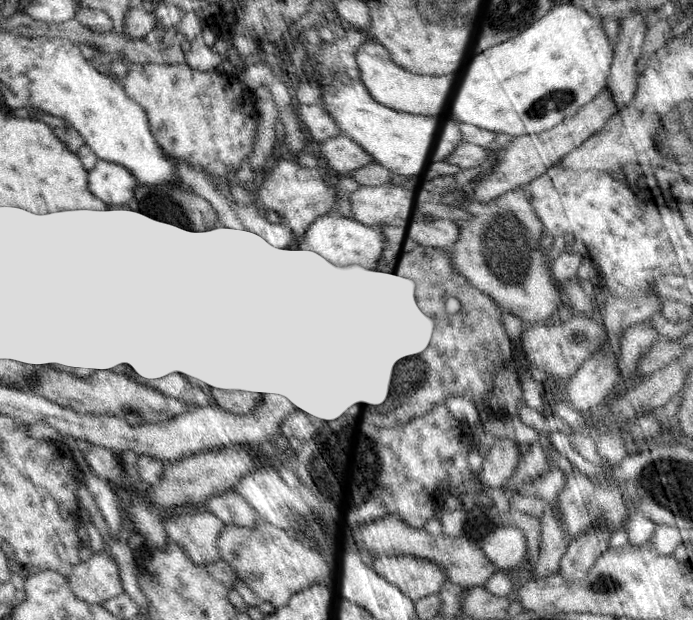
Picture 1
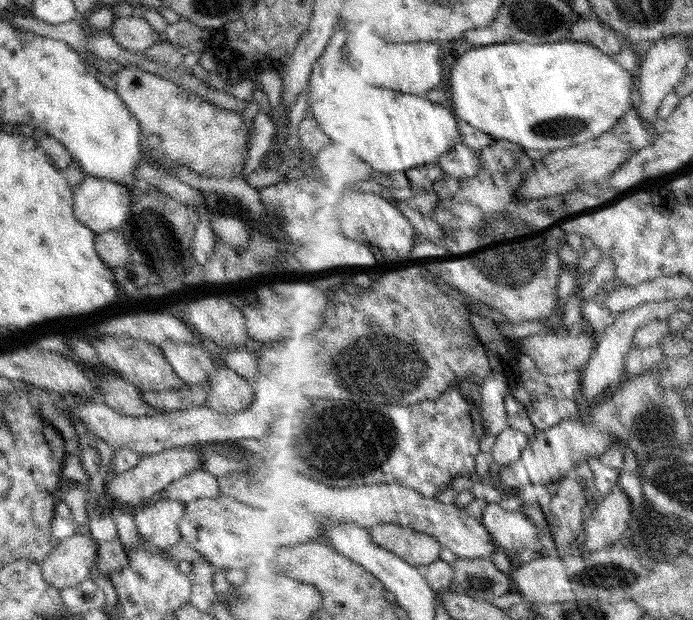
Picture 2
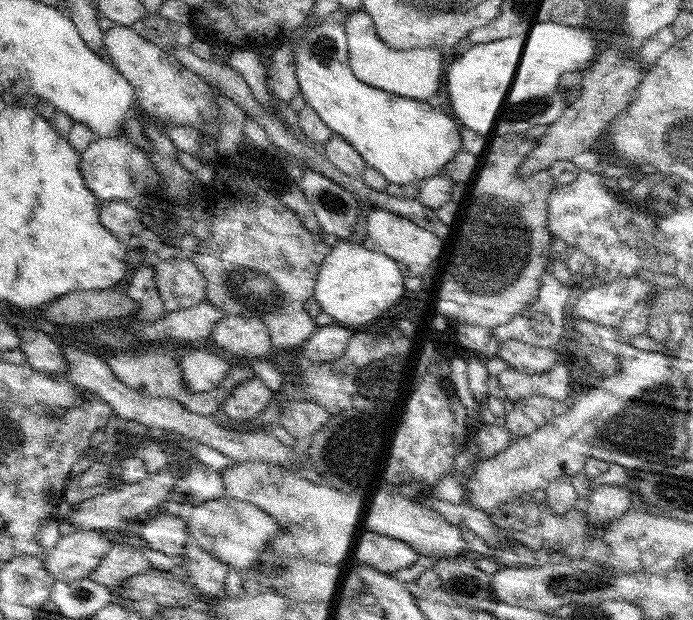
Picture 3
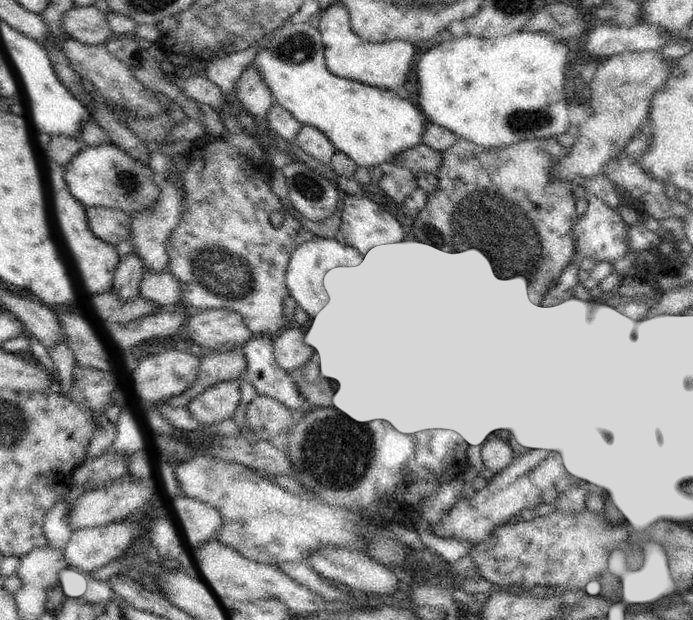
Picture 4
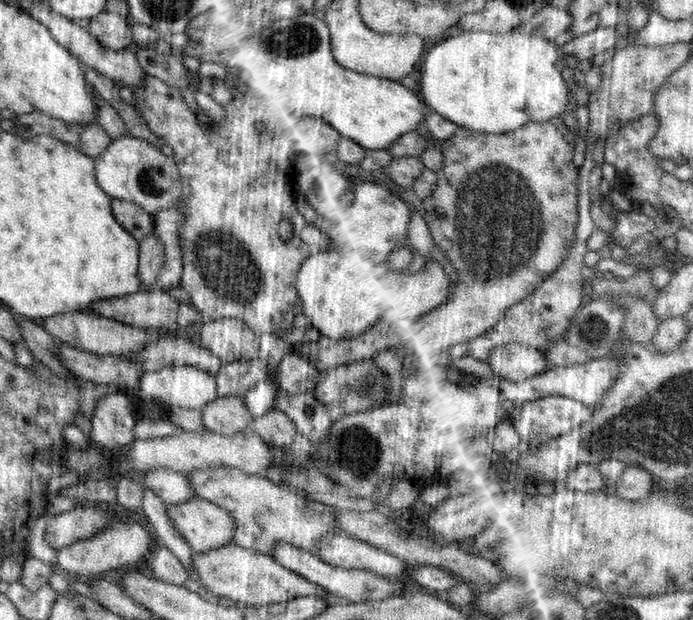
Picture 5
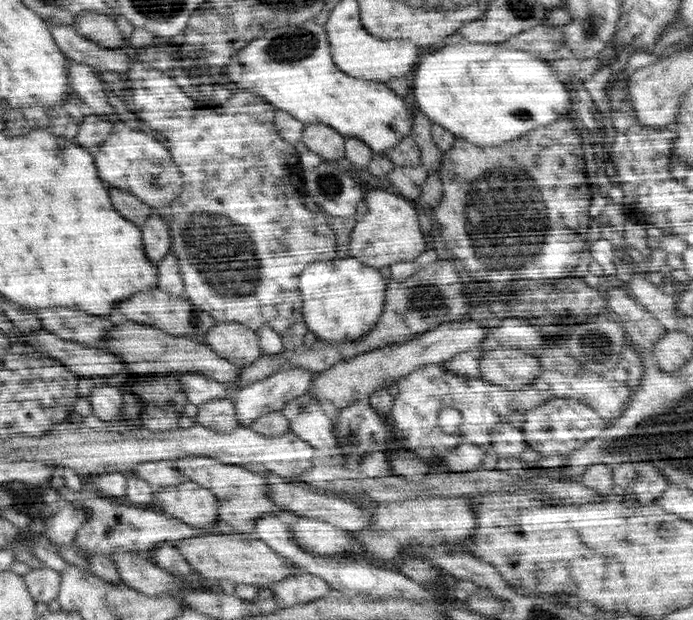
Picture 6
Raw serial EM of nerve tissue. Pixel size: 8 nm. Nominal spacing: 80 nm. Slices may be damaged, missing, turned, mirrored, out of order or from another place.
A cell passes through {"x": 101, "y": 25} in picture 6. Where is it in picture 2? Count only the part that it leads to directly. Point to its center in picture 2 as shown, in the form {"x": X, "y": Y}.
{"x": 133, "y": 33}

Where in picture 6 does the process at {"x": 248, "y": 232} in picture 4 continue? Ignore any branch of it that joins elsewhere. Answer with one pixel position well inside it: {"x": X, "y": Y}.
{"x": 240, "y": 231}

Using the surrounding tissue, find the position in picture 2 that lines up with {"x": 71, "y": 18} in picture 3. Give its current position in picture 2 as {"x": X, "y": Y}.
{"x": 77, "y": 51}

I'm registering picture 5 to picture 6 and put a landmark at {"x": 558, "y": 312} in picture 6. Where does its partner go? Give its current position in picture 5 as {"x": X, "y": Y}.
{"x": 553, "y": 304}

